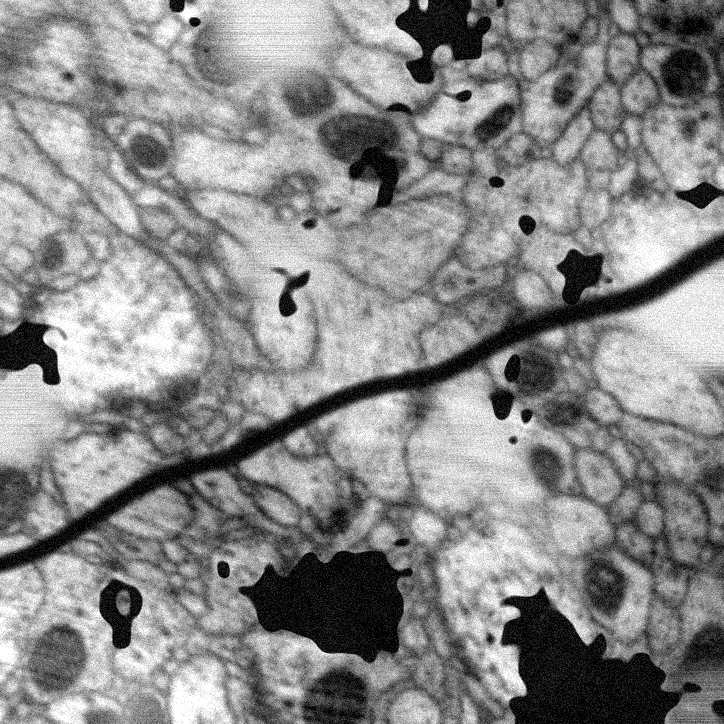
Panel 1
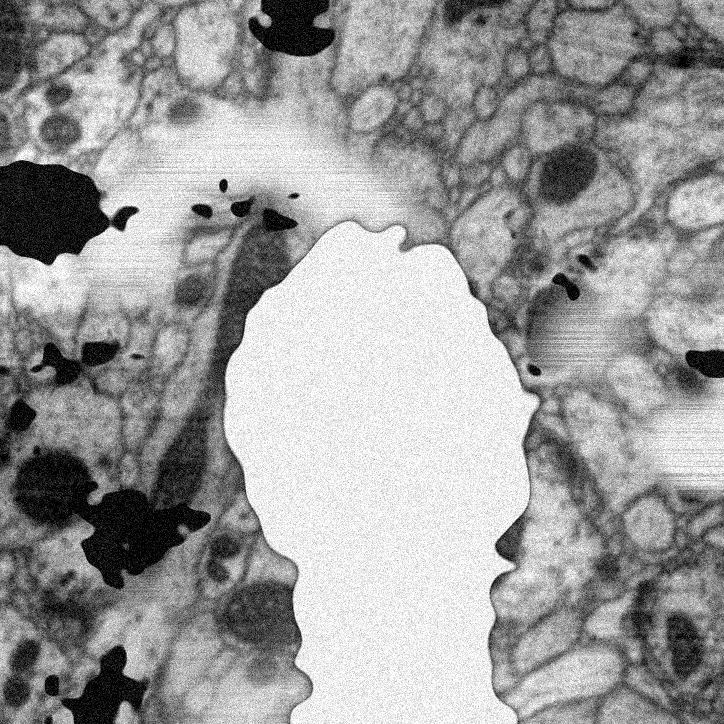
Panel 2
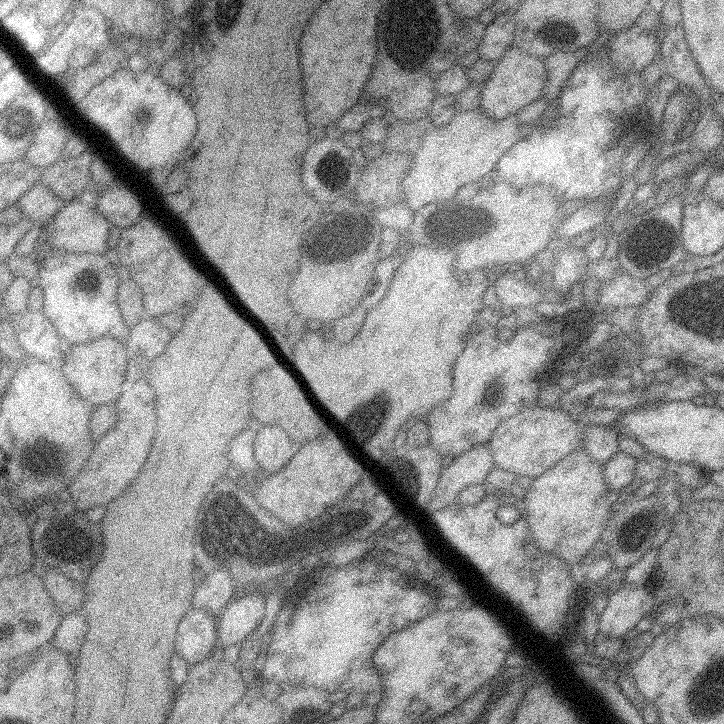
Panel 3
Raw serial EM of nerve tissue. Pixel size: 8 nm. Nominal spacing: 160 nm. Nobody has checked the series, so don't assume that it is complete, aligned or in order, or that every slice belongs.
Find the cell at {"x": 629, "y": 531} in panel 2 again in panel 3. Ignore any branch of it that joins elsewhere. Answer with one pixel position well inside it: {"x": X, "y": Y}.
{"x": 628, "y": 605}

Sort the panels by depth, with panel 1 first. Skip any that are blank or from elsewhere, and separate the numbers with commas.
1, 3, 2

